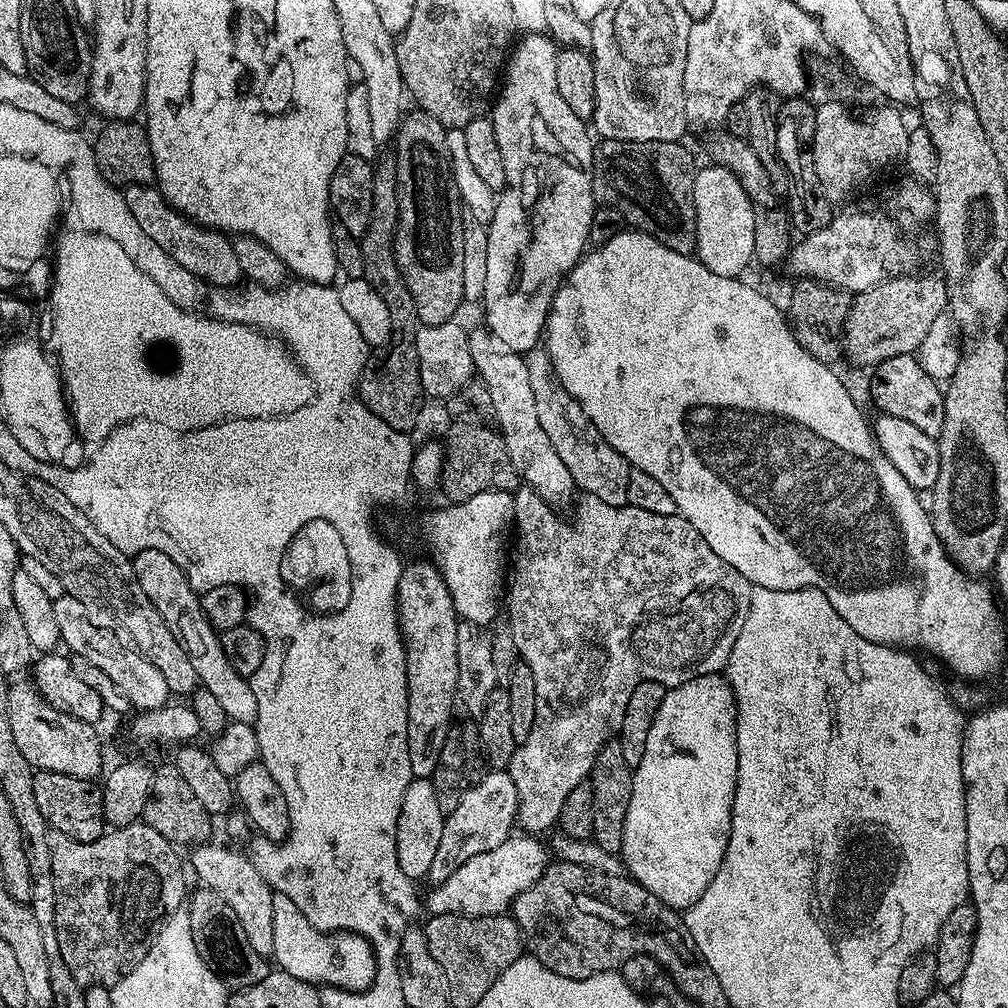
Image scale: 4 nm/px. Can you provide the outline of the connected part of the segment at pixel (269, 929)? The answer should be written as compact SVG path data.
M205 842L193 847L191 852L192 868L196 871L197 878L200 879L199 883L203 887L214 890L214 894L218 894L218 898L222 898L226 902L226 906L230 906L230 910L234 910L234 914L238 914L238 922L242 922L242 930L246 930L246 938L250 941L251 948L262 957L271 957L274 950L273 890L266 882L266 878L262 878L262 874L258 874L252 859L245 855L245 853L243 856L240 852L231 852L228 848L219 848L216 842Z

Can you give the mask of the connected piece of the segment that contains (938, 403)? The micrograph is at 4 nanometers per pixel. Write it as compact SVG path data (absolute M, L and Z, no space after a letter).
M915 355L886 358L871 369L872 400L880 407L885 416L902 418L912 425L918 426L922 434L939 437L944 417L944 394L941 385L926 370L922 370L919 359Z

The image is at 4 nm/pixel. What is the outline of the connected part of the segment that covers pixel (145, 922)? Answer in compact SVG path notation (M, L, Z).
M143 822L122 826L121 828L112 828L105 831L104 836L94 842L78 842L61 832L51 833L50 858L52 859L54 890L56 891L56 937L58 938L58 950L66 970L70 970L70 974L74 974L74 978L79 984L82 986L101 984L104 988L111 989L113 984L116 984L122 978L126 978L126 974L130 974L130 970L134 970L134 966L138 966L138 962L142 962L142 958L146 958L150 941L160 925L169 916L177 915L185 907L184 868L180 865L180 856L176 852L179 851L166 838L162 838L162 834L158 834L158 830L154 830L150 825Z

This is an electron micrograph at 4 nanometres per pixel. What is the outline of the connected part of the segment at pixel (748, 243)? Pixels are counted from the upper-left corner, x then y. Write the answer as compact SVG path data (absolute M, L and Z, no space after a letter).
M709 163L709 168L701 167L696 174L694 190L694 210L696 211L696 251L697 260L714 270L714 274L743 277L744 271L754 260L754 210L742 182L730 174L730 170L720 164Z

